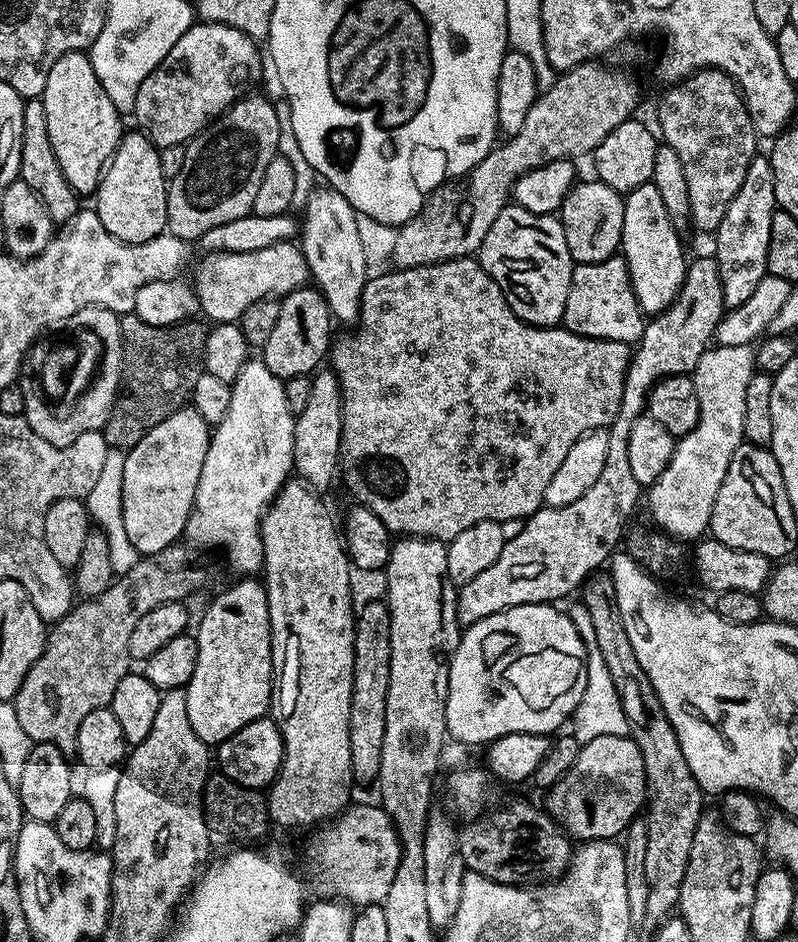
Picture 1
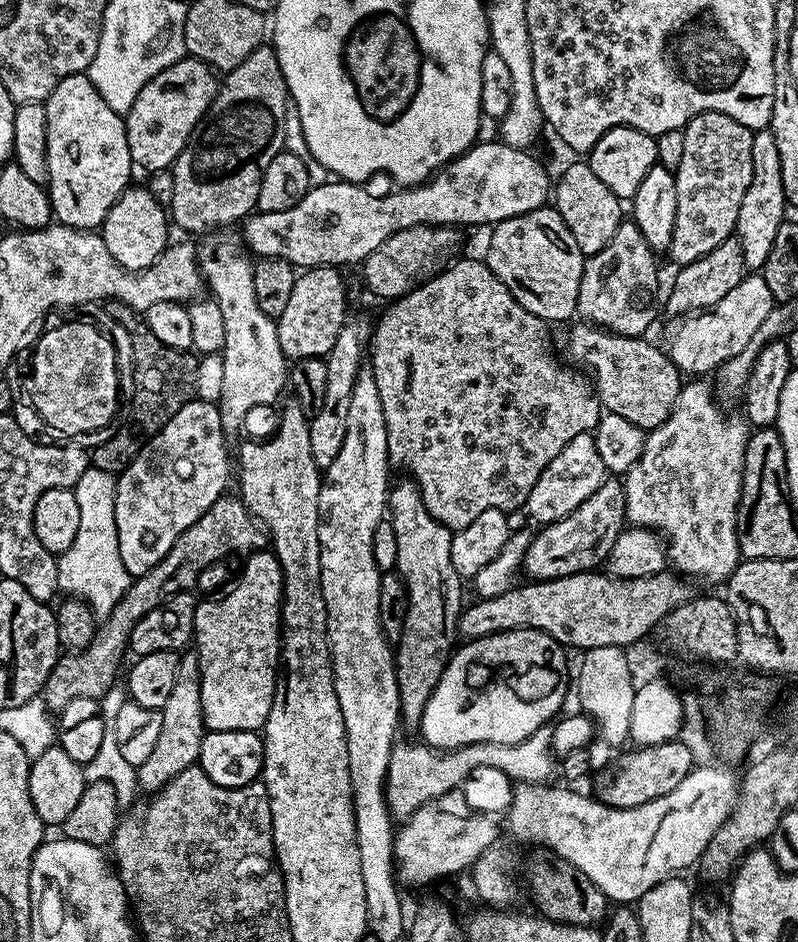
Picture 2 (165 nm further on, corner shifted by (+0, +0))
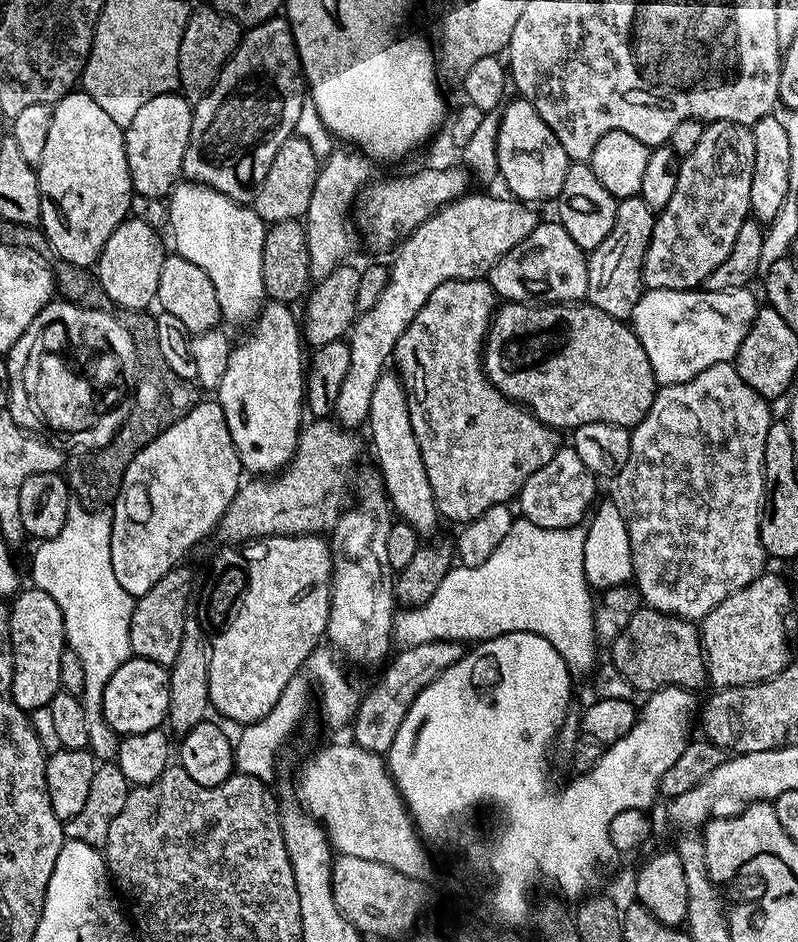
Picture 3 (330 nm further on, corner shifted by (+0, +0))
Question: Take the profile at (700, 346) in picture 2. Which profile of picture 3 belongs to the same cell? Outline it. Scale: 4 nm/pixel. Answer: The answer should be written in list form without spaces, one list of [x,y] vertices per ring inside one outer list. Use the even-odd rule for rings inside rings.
[[[751,287],[731,288],[725,292],[647,289],[641,296],[638,306],[634,306],[630,327],[642,342],[646,358],[650,358],[650,366],[656,375],[657,385],[690,382],[690,378],[702,374],[702,370],[710,366],[735,361],[738,346],[742,346],[742,338],[746,338],[756,317],[758,301],[752,291]]]

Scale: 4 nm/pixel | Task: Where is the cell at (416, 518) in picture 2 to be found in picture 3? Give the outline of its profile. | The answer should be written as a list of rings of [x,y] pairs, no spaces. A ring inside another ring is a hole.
[[[385,370],[374,386],[366,432],[372,435],[372,448],[376,451],[375,467],[384,482],[384,491],[393,513],[419,532],[421,537],[431,537],[431,532],[442,524],[442,517],[436,508],[434,490],[430,490],[430,478],[426,478],[426,466],[422,462],[418,438],[414,438],[414,426],[410,426],[408,391],[395,371]]]

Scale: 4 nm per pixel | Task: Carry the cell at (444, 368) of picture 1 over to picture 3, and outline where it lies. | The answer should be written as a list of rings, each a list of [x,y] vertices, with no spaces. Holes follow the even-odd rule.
[[[487,279],[442,282],[442,286],[426,298],[426,306],[418,310],[414,322],[406,326],[398,345],[398,375],[408,391],[410,426],[414,426],[414,438],[418,438],[422,450],[422,462],[426,466],[426,478],[430,478],[430,490],[434,490],[436,508],[445,521],[467,522],[478,518],[482,510],[490,510],[490,506],[515,501],[530,474],[546,466],[558,447],[557,433],[527,408],[506,399],[484,373],[482,345],[497,307],[496,291]]]

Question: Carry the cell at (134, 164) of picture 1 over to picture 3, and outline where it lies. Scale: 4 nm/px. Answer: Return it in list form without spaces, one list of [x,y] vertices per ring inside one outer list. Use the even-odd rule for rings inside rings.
[[[129,218],[116,227],[110,238],[106,238],[106,246],[94,265],[94,271],[102,290],[110,294],[117,309],[144,310],[149,307],[148,303],[156,300],[158,278],[162,274],[162,262],[166,255],[160,236],[161,233],[144,220]]]

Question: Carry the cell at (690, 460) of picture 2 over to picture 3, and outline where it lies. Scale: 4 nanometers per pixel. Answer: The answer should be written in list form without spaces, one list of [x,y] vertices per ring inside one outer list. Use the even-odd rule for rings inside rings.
[[[735,363],[715,364],[702,370],[702,374],[690,378],[690,382],[663,385],[657,391],[646,418],[642,418],[642,422],[638,422],[635,428],[631,429],[629,458],[620,472],[614,476],[614,503],[619,506],[622,518],[626,522],[626,530],[630,534],[634,587],[647,607],[665,612],[667,616],[681,616],[684,620],[699,622],[706,614],[710,614],[710,610],[714,610],[714,606],[718,606],[718,602],[722,602],[722,598],[730,598],[730,594],[742,590],[765,571],[766,553],[760,537],[760,519],[764,513],[766,434],[770,431],[774,419],[774,413],[768,408],[771,408],[769,401],[759,396],[742,380]]]

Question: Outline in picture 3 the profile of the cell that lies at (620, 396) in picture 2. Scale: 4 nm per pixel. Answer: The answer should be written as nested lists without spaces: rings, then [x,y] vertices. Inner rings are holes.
[[[587,302],[501,303],[488,327],[482,359],[488,381],[506,399],[527,408],[553,430],[575,430],[587,423],[610,423],[631,430],[646,418],[658,391],[650,358],[646,358],[646,350],[642,350],[635,332],[625,321],[610,318],[610,314],[602,314],[602,310]]]

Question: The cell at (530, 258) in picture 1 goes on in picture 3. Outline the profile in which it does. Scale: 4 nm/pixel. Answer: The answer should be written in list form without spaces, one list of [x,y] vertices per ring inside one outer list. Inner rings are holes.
[[[559,222],[537,223],[536,229],[514,250],[498,258],[486,277],[501,301],[514,304],[566,304],[580,302],[588,294],[588,256],[566,234]]]

